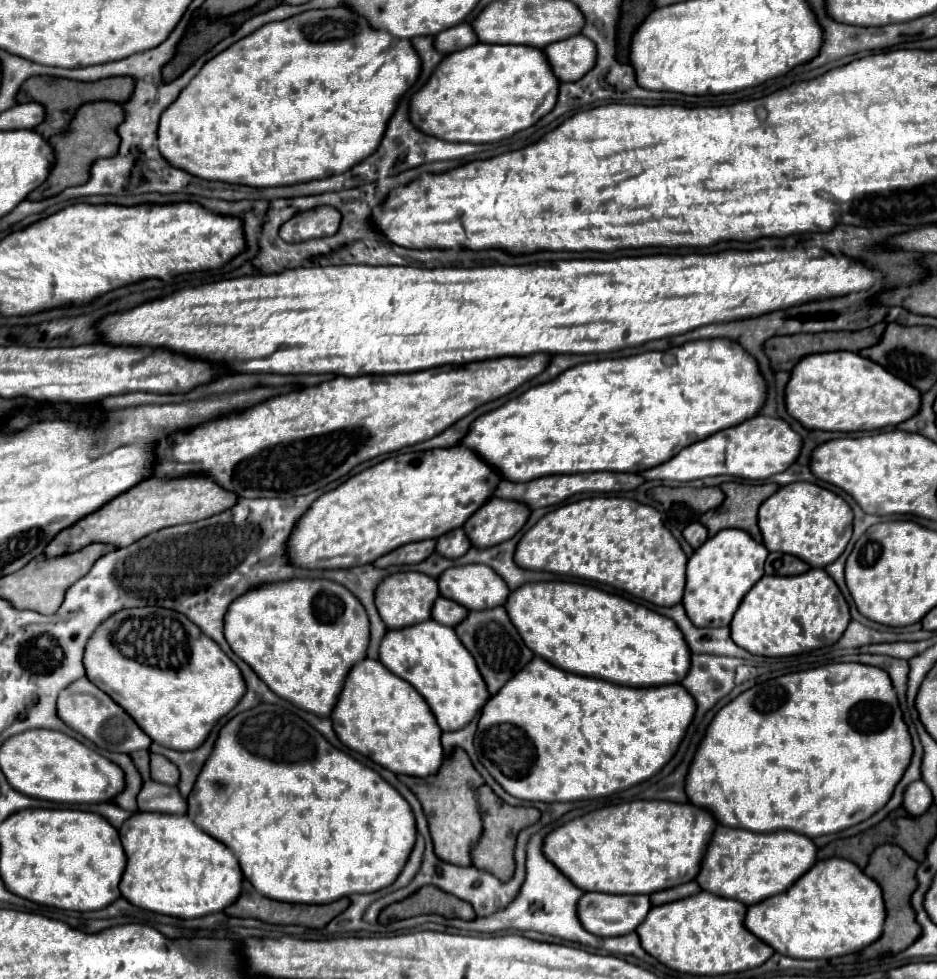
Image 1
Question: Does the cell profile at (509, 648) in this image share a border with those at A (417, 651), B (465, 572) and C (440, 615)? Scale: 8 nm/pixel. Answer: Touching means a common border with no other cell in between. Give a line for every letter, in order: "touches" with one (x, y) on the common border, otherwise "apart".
A: touches (475, 661)
B: touches (486, 609)
C: touches (463, 621)

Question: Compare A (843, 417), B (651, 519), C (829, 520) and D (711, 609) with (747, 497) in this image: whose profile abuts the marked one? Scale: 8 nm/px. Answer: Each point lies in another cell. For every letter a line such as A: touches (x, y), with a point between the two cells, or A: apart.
A: apart
B: apart
C: touches (758, 510)
D: touches (737, 528)

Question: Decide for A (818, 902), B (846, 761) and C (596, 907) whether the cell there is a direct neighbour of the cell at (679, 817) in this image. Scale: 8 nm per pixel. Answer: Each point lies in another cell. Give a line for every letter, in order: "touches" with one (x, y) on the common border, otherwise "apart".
A: apart
B: touches (706, 809)
C: touches (617, 893)

